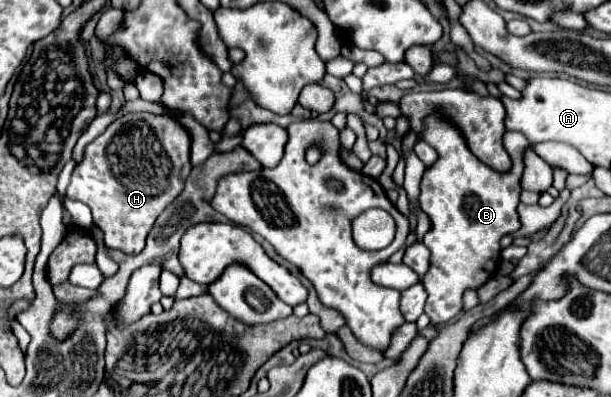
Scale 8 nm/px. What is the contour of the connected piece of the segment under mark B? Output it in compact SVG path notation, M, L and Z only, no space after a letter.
M439 115L427 117L423 139L439 153L439 159L427 167L421 179L421 209L431 221L431 229L422 240L431 251L431 267L423 277L423 287L429 295L425 313L429 315L431 325L443 325L461 313L463 293L467 289L477 291L496 273L501 261L501 237L515 233L521 227L517 205L525 169L525 150L533 149L551 168L560 167L569 174L591 175L593 165L567 143L549 141L533 145L522 133L510 131L506 132L506 140L510 140L510 148L517 148L517 153L511 153L513 167L509 173L497 173L473 157L459 131Z

